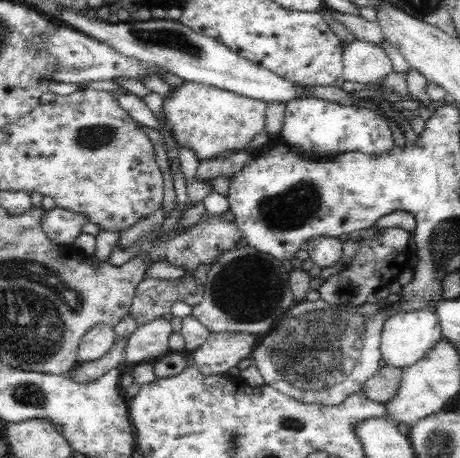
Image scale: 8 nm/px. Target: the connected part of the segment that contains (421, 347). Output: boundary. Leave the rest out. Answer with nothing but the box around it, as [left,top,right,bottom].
[382,310,441,369]

